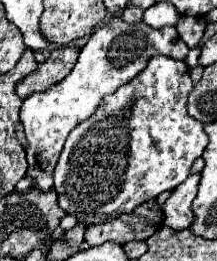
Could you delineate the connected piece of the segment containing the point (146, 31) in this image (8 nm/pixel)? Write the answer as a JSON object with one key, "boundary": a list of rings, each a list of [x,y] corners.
{"boundary":[[[111,17],[89,37],[89,41],[79,53],[73,71],[59,85],[53,85],[47,91],[33,93],[27,99],[23,99],[19,117],[27,137],[27,175],[37,181],[37,189],[47,191],[53,187],[53,169],[69,131],[81,121],[85,121],[107,93],[117,91],[121,85],[129,83],[137,73],[141,73],[155,53],[185,59],[187,45],[179,37],[175,27],[153,29],[143,21],[125,23],[121,17]]]}

